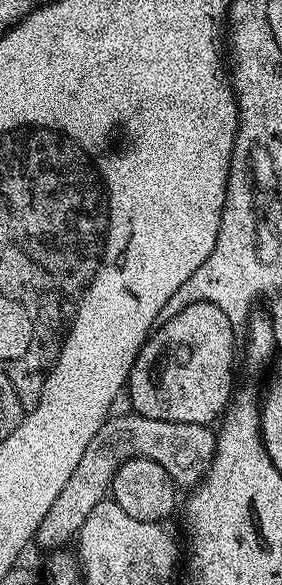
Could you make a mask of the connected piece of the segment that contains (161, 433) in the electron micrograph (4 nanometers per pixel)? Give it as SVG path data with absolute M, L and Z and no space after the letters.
M133 412L126 414L111 415L105 420L99 428L98 433L90 440L86 446L86 453L82 454L81 461L74 468L74 473L70 474L70 481L66 482L58 497L48 511L36 531L35 545L44 548L43 550L55 550L69 545L78 535L80 529L90 516L90 511L98 506L98 502L107 499L113 478L117 470L125 461L131 459L150 459L158 462L170 474L172 481L176 483L179 489L188 490L195 487L208 472L212 464L212 458L216 453L215 431L209 426L198 423L170 422L166 419L148 418L144 415L138 415Z

